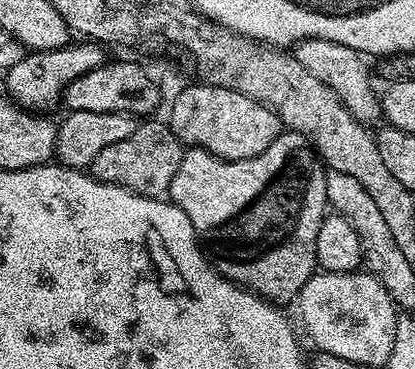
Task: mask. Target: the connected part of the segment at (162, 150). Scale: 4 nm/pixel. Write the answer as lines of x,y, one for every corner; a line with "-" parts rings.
152,121
141,122
136,131
126,137
126,141
114,141
114,145
106,145
106,149
94,157
90,168
92,176
103,183
113,183
151,199
167,196
170,181
174,181
174,173
178,173
178,165
182,165
184,160
185,148
178,137
174,137
167,122
148,122

